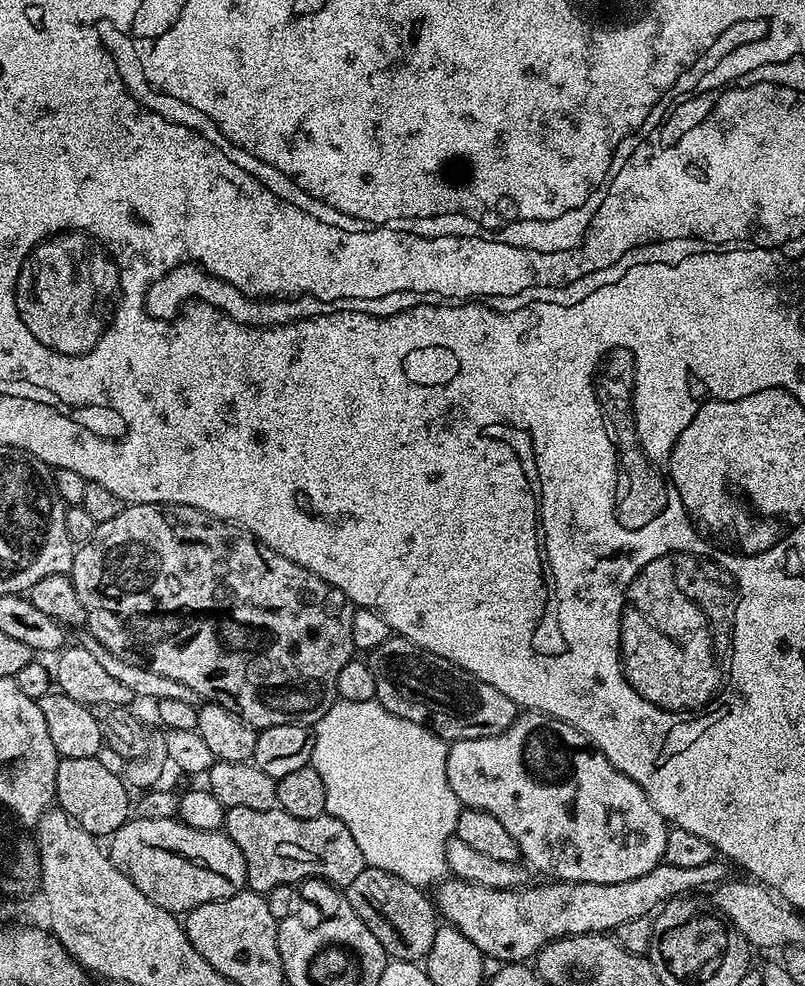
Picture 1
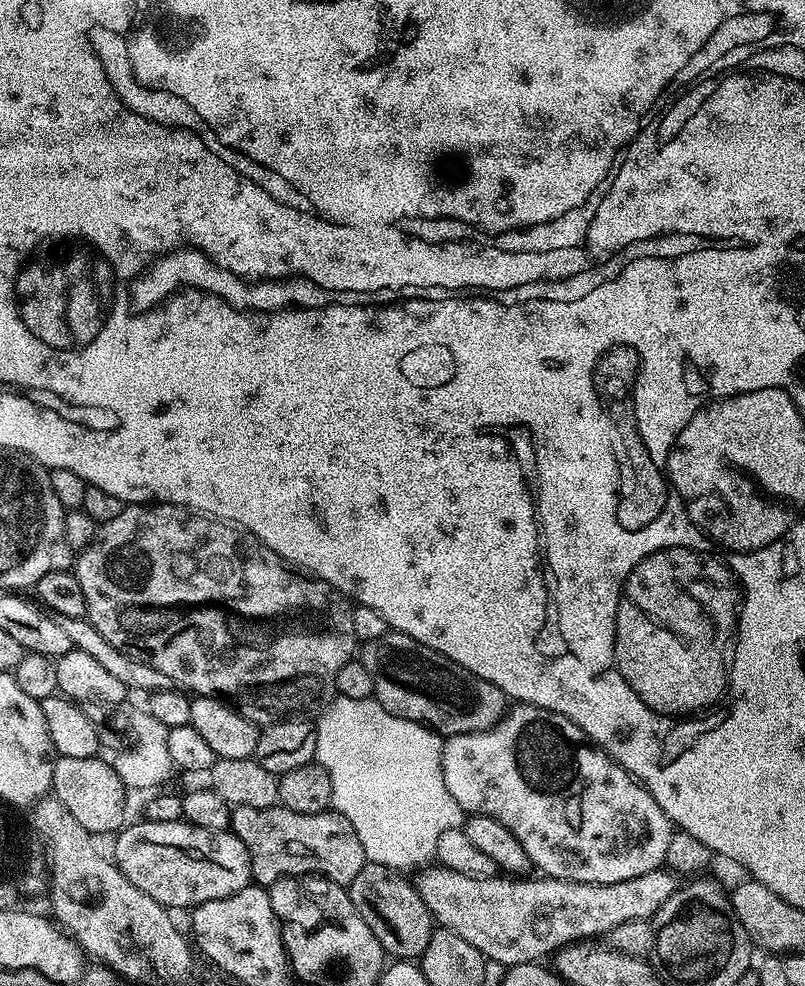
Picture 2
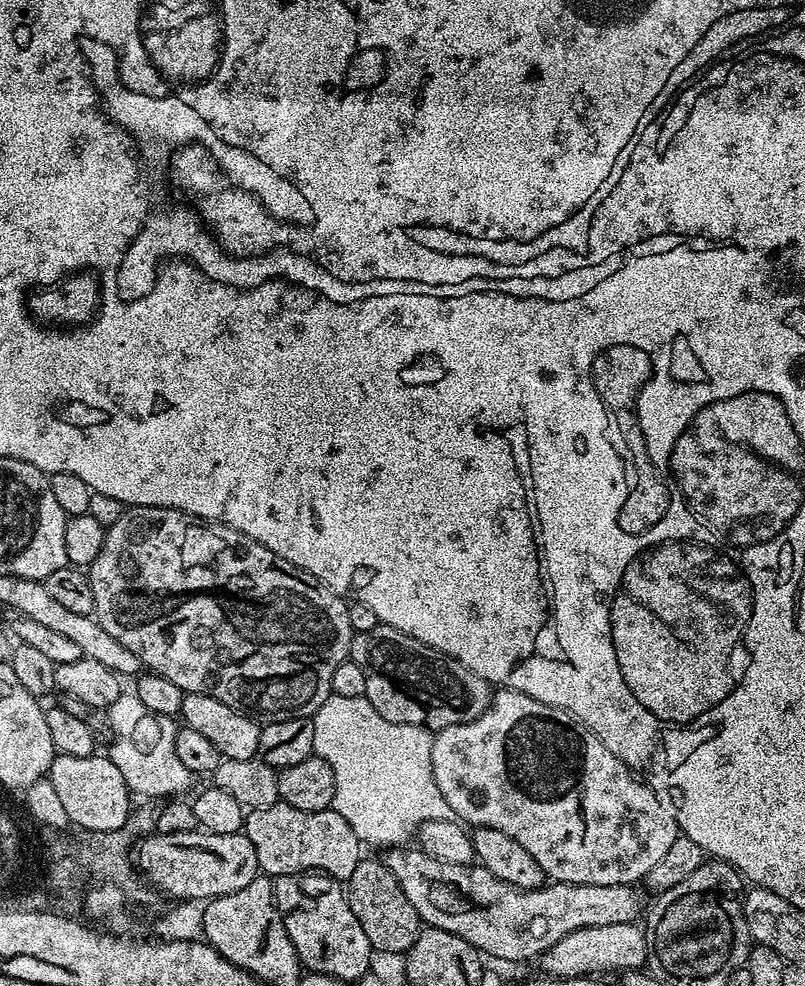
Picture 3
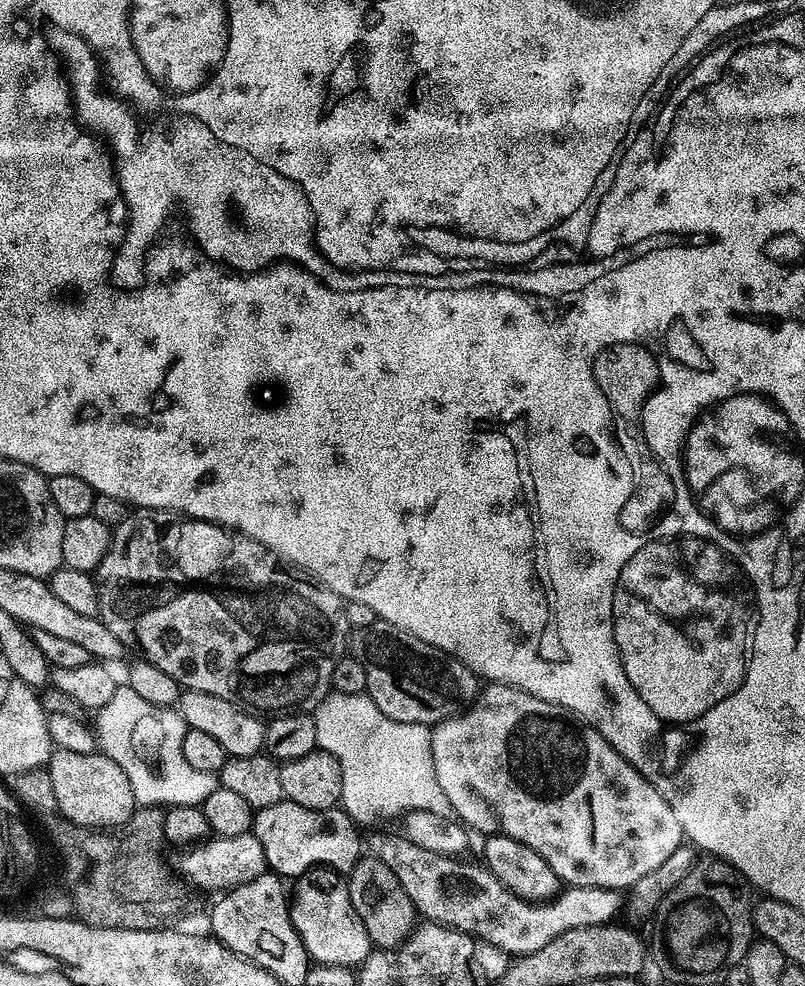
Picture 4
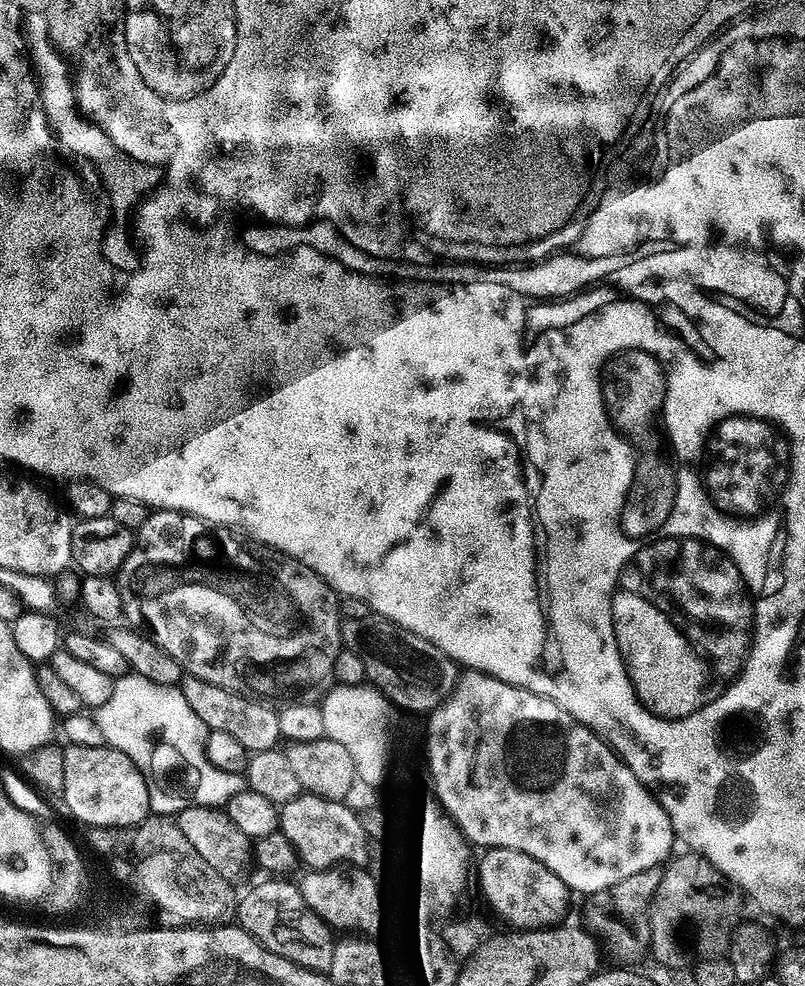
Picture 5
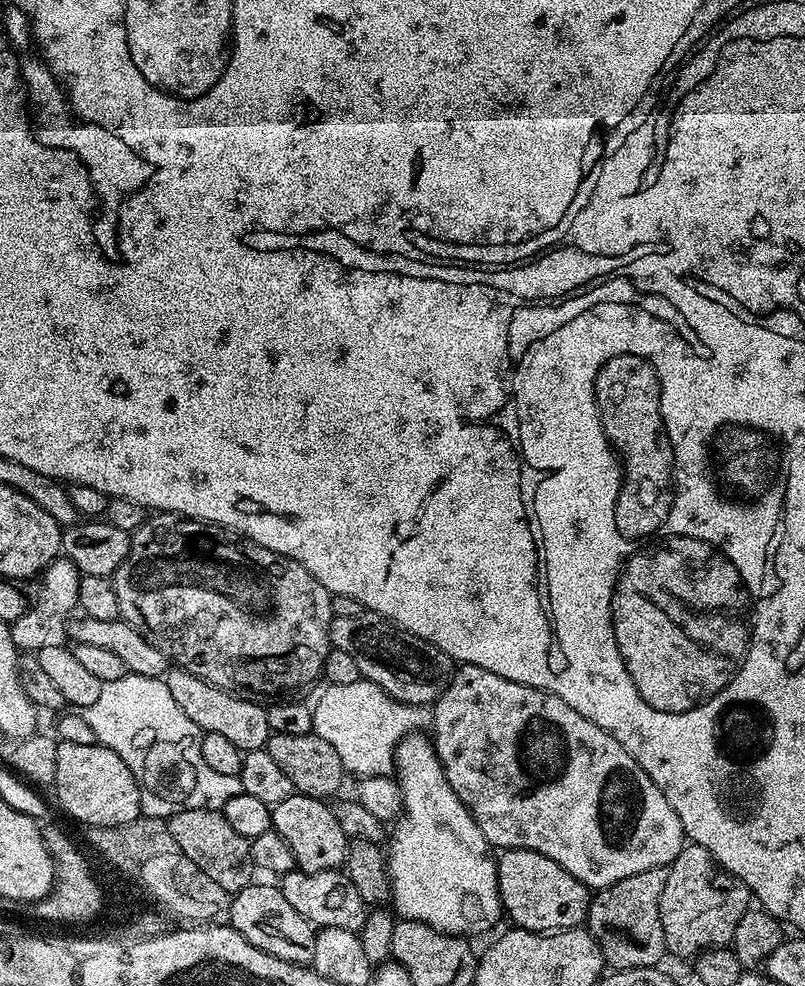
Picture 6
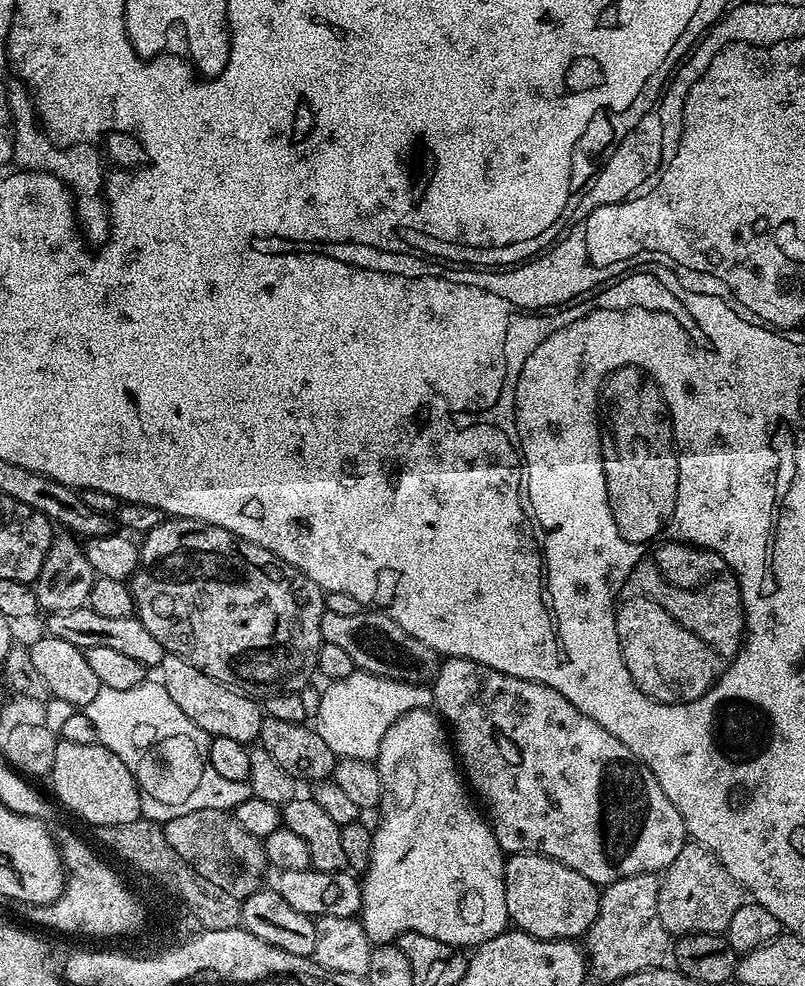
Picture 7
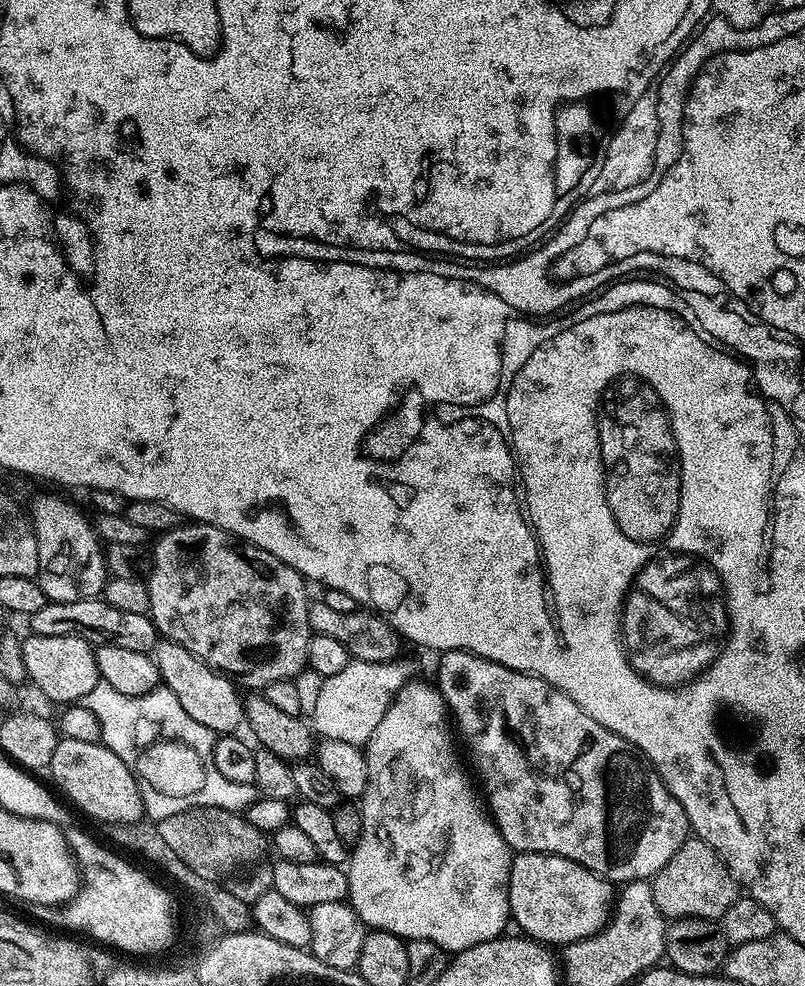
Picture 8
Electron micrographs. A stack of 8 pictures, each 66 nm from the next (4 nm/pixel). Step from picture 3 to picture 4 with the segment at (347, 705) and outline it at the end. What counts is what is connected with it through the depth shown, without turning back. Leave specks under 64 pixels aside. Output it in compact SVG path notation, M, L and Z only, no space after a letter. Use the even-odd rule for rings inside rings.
M332 692L314 709L316 721L316 743L319 751L328 752L338 758L342 770L343 811L353 820L363 822L375 816L396 816L411 812L414 808L425 808L430 814L452 816L453 811L442 786L436 784L434 758L432 757L432 734L427 724L403 724L394 722L374 706L367 694L342 694Z

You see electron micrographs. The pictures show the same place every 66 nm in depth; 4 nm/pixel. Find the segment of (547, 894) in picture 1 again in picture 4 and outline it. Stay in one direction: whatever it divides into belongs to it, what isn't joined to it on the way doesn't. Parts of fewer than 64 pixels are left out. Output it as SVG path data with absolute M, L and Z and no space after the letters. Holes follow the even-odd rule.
M399 831L380 833L370 852L390 866L425 921L466 932L477 941L485 940L504 952L512 952L513 957L542 950L546 942L554 942L566 930L613 923L616 911L622 908L621 893L615 888L568 886L551 902L523 900L503 888L487 867L479 863L459 864L459 859L422 850L422 846L414 846Z

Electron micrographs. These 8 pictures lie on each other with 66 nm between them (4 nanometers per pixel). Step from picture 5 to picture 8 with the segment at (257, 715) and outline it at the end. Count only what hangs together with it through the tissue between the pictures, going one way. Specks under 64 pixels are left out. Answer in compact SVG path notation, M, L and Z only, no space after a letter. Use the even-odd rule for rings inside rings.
M161 639L157 643L154 659L161 681L175 694L178 702L182 702L182 710L186 710L186 714L190 714L194 722L202 722L202 726L217 734L235 733L236 727L245 723L245 701L242 696L240 700L236 693L237 685L225 673L216 671L194 654L190 654L190 650L178 646L172 640Z

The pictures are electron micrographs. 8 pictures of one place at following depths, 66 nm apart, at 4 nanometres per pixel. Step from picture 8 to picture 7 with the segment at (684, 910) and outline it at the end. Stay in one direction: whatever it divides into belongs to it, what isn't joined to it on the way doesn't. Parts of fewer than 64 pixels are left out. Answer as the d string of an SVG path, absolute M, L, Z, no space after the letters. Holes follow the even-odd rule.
M695 842L685 843L678 858L663 869L659 881L658 918L672 938L703 932L727 933L730 918L734 918L738 906L746 903L746 893L730 870L726 870L714 852Z

